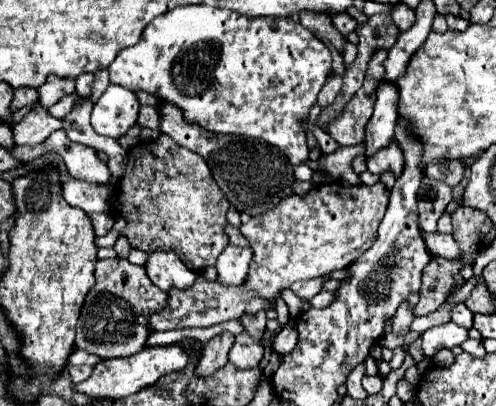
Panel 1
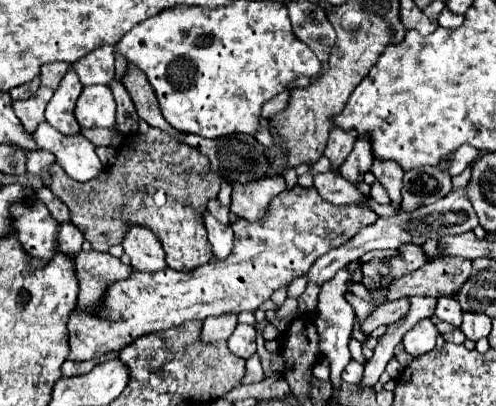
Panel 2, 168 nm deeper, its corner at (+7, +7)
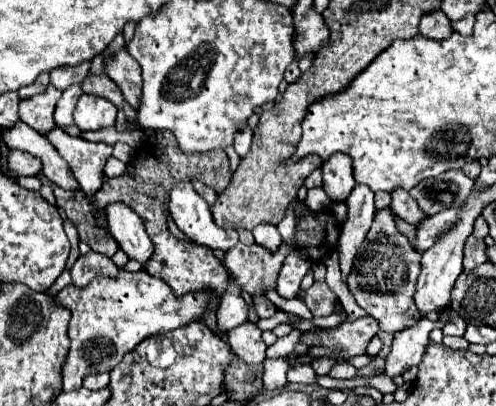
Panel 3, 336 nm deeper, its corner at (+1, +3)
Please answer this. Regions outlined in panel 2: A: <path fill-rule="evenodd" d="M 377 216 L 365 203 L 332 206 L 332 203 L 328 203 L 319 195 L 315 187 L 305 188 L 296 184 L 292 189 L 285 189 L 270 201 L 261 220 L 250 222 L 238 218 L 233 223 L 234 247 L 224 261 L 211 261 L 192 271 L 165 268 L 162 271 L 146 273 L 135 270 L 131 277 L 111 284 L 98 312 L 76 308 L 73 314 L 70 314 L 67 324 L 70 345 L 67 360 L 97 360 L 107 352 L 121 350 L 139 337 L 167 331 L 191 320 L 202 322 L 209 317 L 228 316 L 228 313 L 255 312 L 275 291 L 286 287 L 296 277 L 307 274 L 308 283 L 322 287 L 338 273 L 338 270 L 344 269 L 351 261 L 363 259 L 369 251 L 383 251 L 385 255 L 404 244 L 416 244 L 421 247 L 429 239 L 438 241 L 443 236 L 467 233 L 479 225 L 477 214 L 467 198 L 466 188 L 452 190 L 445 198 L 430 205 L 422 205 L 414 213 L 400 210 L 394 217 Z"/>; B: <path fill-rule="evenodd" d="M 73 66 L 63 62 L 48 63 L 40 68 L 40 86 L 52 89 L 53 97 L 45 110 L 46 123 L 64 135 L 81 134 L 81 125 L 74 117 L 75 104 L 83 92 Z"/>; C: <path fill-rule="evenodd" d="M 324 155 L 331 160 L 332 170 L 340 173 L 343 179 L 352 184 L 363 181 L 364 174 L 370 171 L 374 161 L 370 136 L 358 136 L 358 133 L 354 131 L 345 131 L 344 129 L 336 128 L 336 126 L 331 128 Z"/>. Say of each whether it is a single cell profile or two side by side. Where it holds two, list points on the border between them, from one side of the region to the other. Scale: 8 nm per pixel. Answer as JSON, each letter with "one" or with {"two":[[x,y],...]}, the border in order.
{"A":{"two":[[378,217],[360,228],[343,244],[319,256],[307,273]]},"B":{"two":[[70,66],[61,79],[54,92]]},"C":{"two":[[358,136],[348,153],[337,170]]}}

